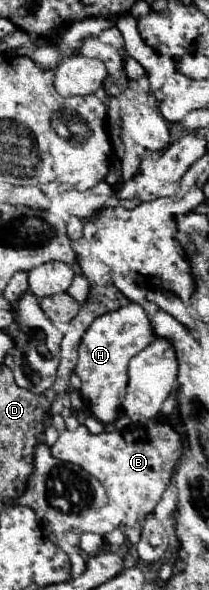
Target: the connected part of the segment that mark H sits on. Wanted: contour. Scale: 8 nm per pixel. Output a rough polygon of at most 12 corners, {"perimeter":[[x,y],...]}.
{"perimeter":[[139,303],[93,321],[75,373],[91,413],[109,423],[127,361],[153,341]]}

